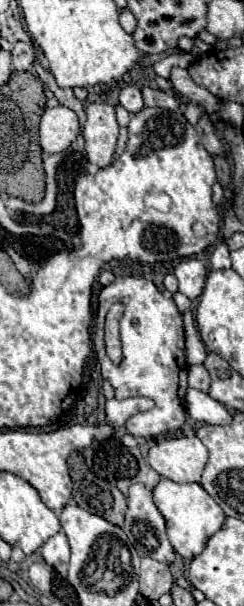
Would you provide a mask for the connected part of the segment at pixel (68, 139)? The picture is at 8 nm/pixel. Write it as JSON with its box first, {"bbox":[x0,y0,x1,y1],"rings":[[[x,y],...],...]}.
{"bbox":[39,108,79,154],"rings":[[[45,108],[39,124],[41,148],[49,154],[63,152],[79,134],[79,118],[71,108]]]}

